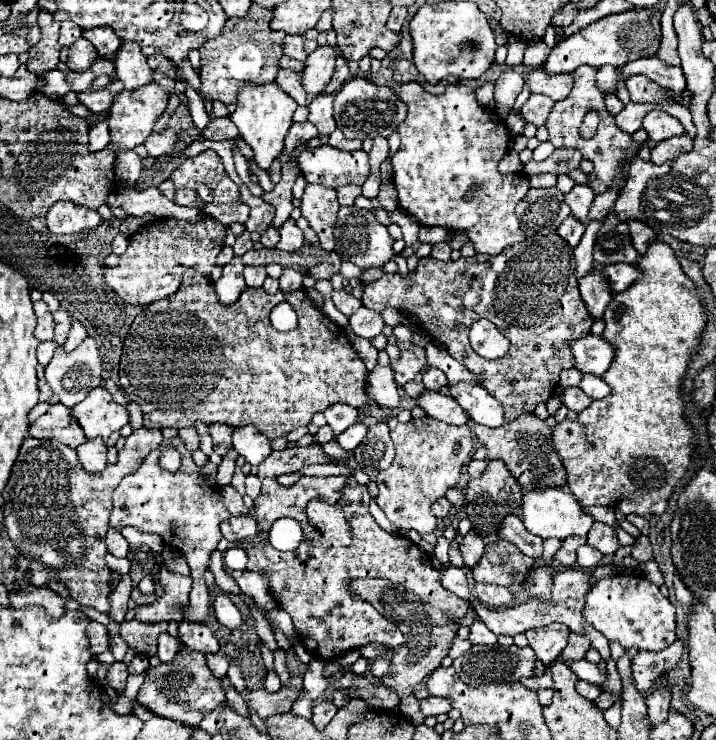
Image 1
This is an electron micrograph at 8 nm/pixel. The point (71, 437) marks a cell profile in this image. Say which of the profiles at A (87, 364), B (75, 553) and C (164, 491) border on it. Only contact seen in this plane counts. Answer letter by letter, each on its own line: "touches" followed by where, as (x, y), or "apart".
A: touches (65, 405)
B: touches (53, 440)
C: apart

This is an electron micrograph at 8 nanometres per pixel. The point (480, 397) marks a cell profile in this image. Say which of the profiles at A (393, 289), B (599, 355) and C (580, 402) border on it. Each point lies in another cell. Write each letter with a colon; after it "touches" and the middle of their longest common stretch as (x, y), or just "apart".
A: touches (496, 399)
B: apart
C: apart

